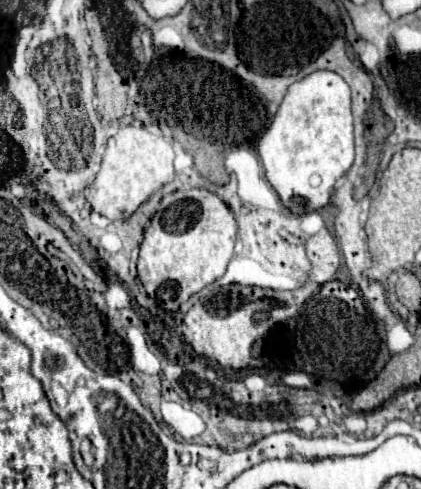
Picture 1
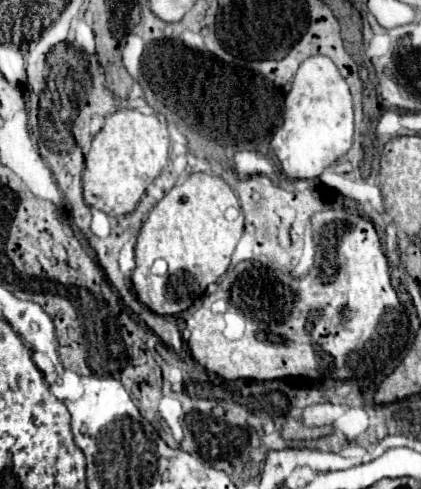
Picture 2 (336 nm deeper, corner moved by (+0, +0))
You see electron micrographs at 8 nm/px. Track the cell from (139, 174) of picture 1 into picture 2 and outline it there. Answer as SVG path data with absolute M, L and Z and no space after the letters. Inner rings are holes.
M118 110L110 114L102 130L92 138L82 174L84 200L88 206L110 216L122 216L136 208L148 182L152 182L170 156L170 136L158 116L146 116L138 110Z

